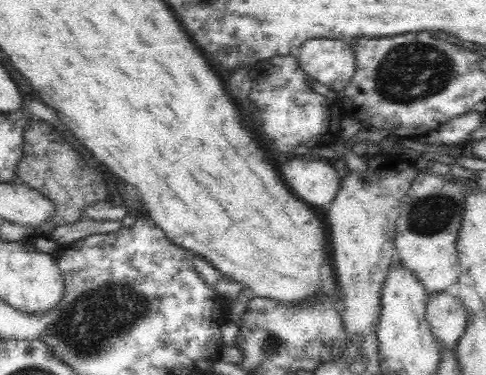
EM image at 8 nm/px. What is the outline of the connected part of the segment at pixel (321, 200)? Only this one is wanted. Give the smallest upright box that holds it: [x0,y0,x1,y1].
[279,158,342,209]

